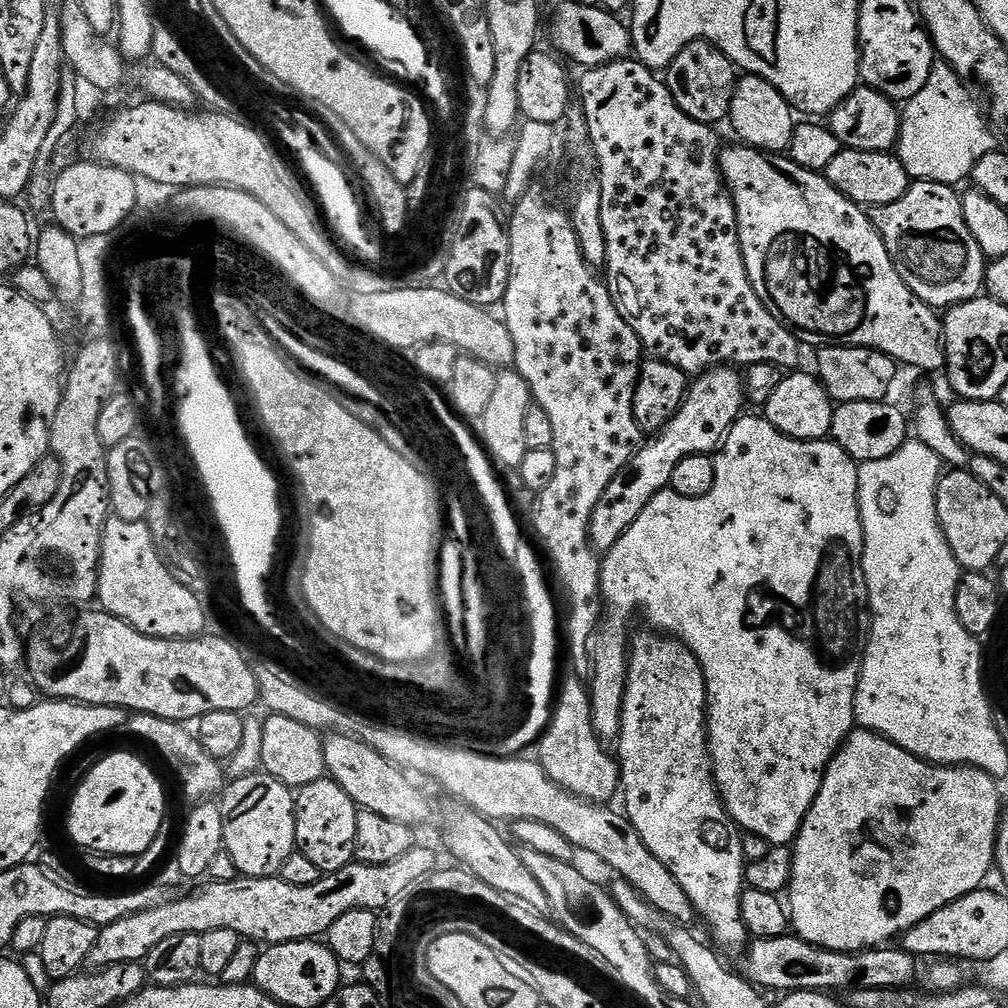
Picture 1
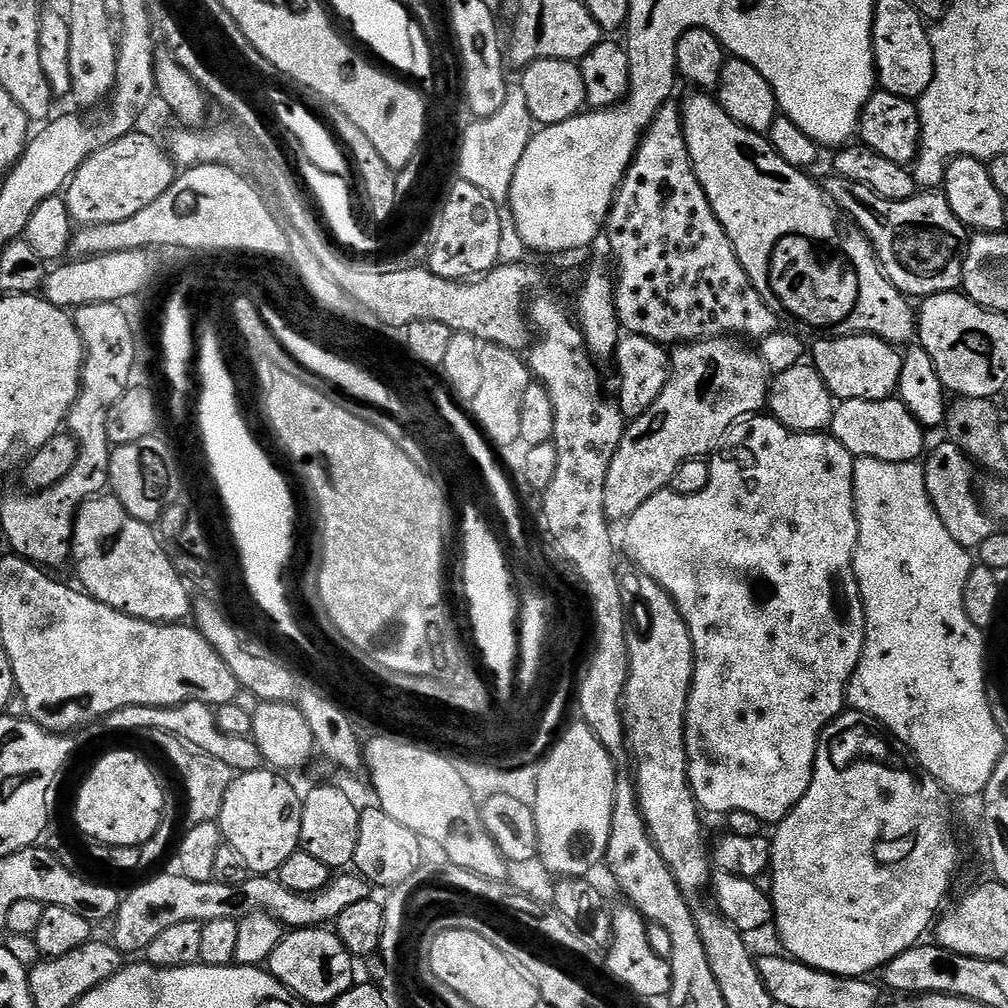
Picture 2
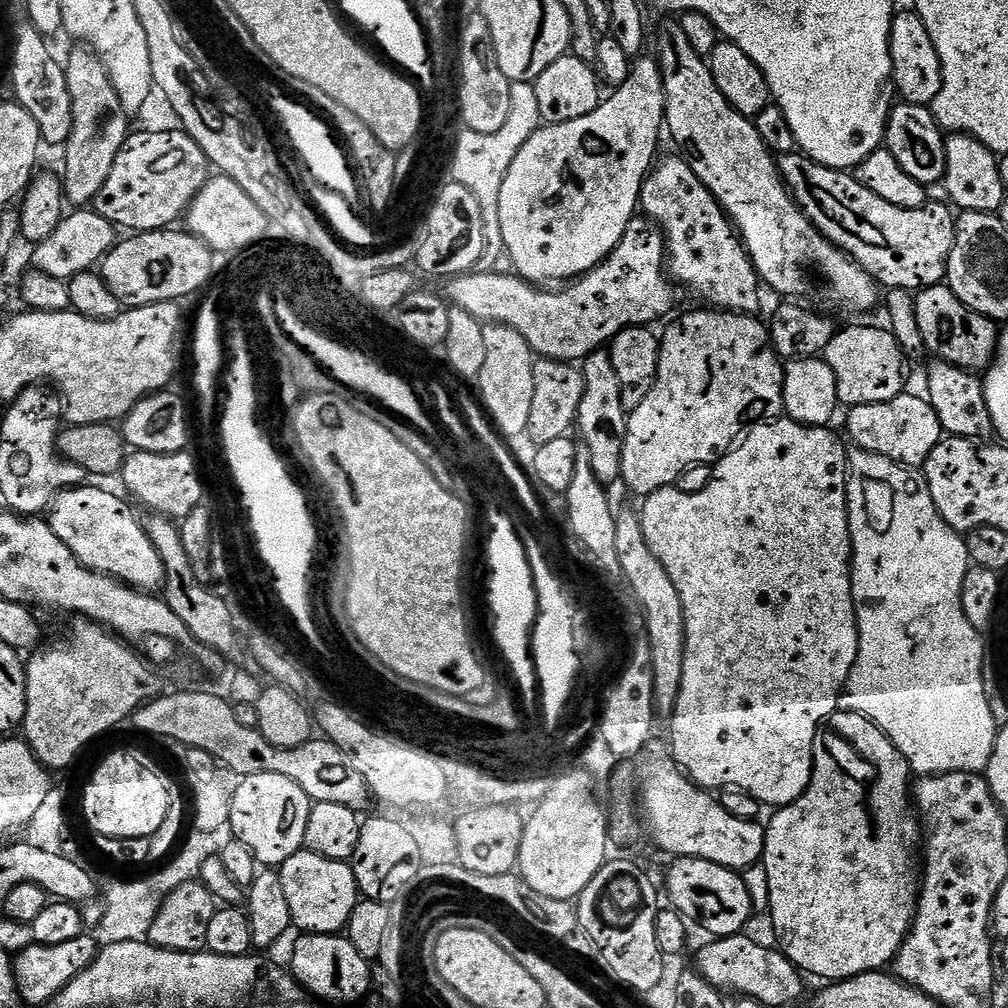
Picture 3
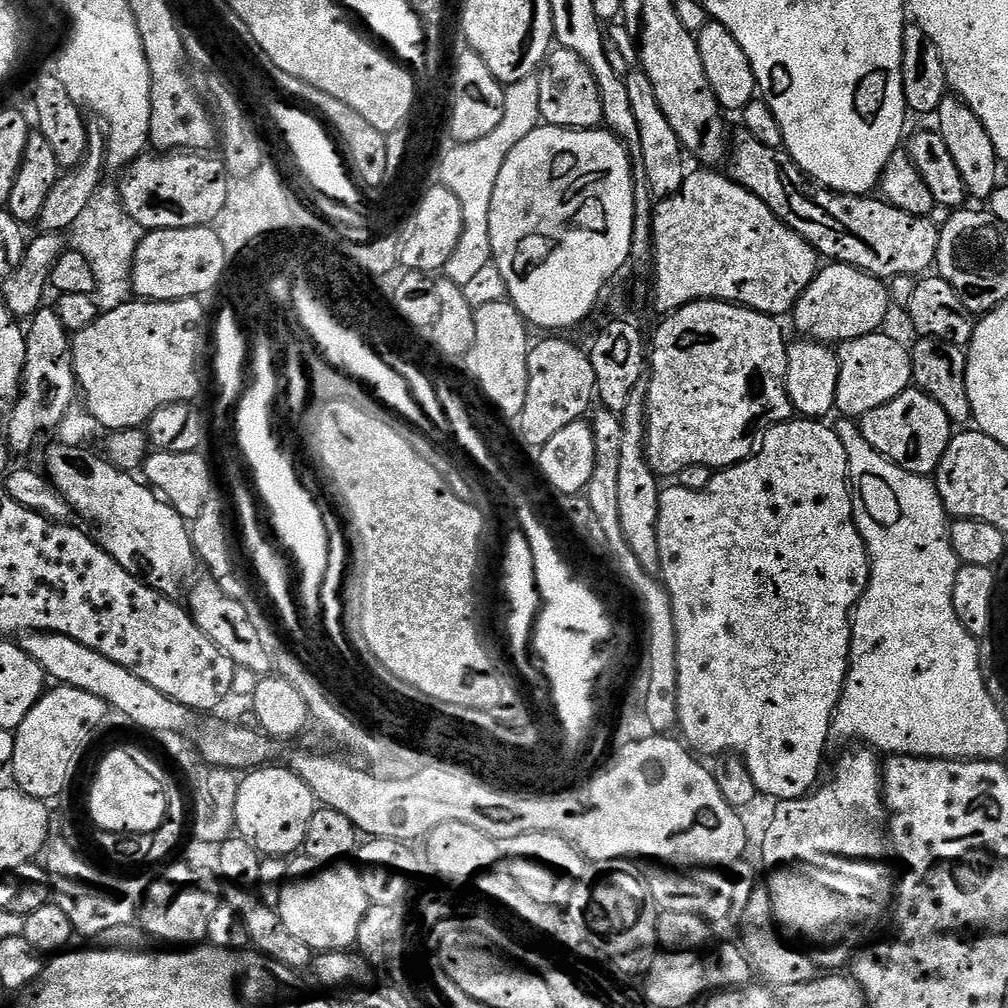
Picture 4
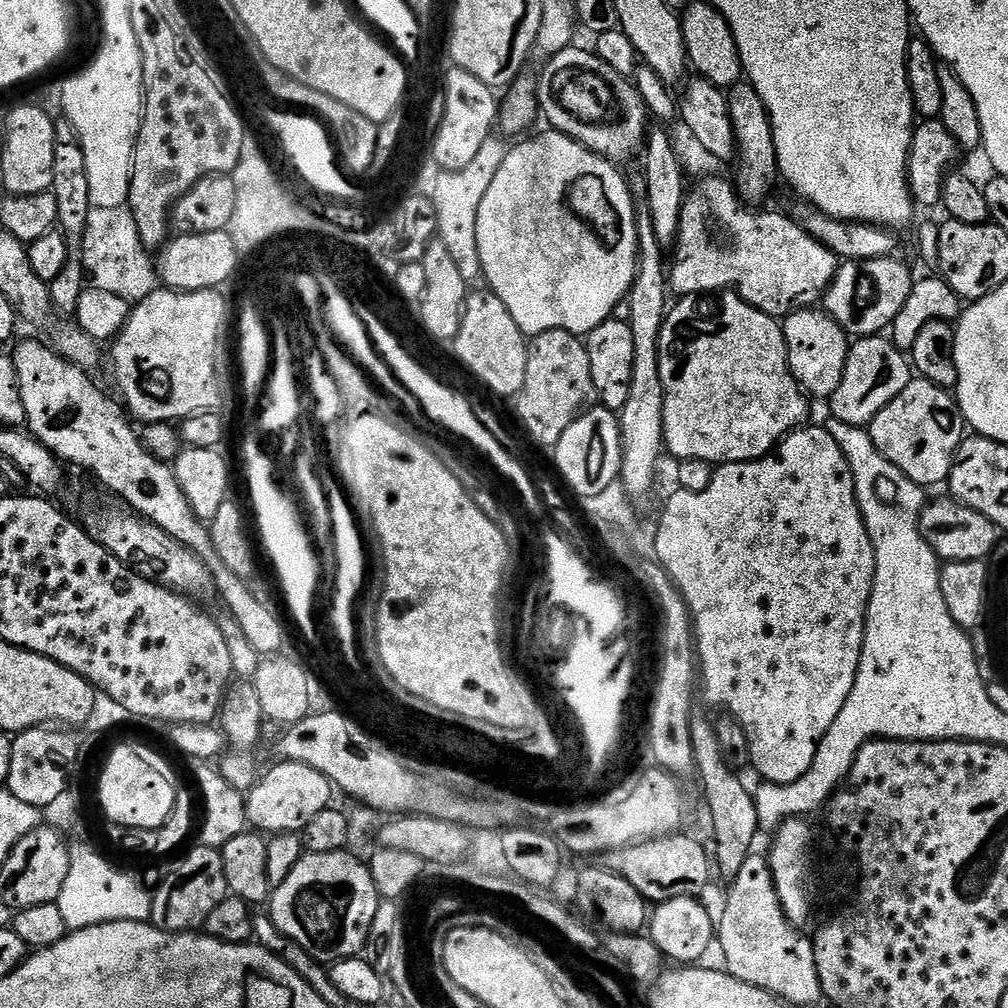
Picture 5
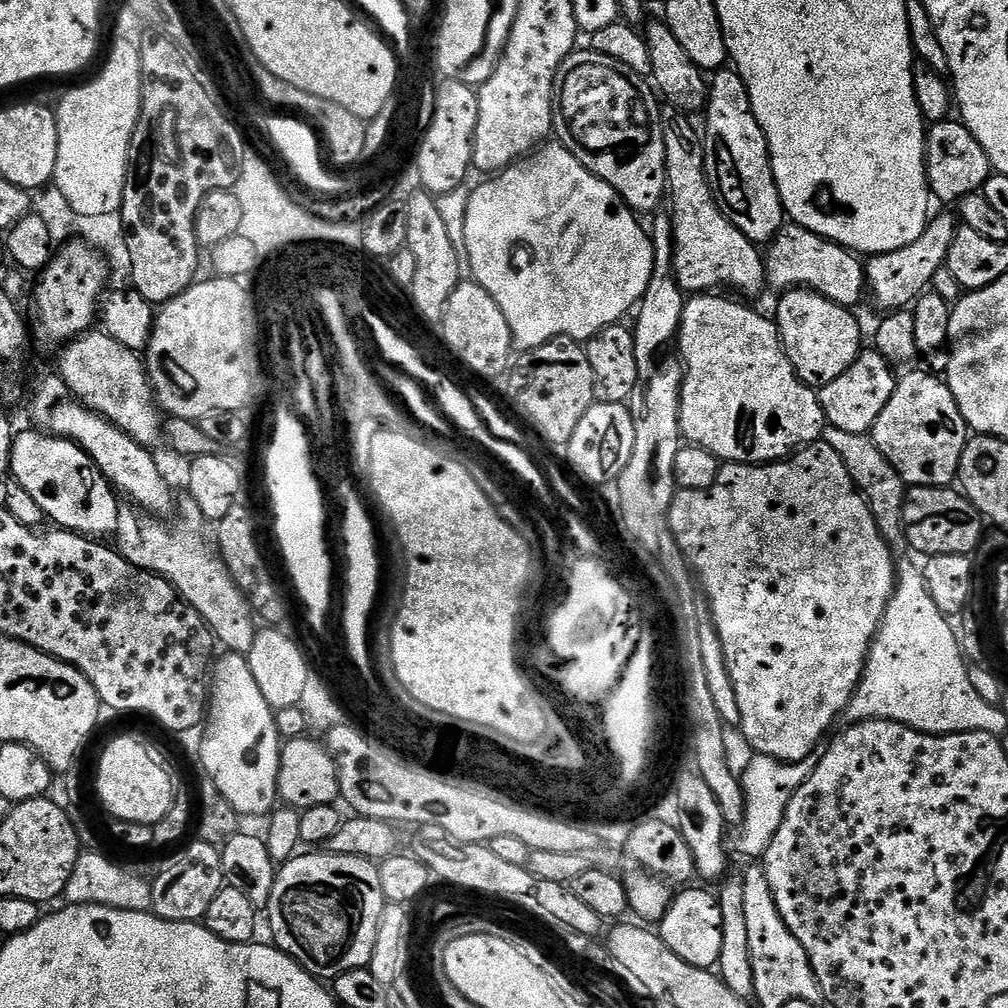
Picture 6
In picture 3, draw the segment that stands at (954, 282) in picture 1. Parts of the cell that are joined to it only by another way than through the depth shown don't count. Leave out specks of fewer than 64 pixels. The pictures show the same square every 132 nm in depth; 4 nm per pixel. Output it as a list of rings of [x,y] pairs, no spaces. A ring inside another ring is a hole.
[[[799,151],[783,153],[779,157],[778,163],[780,177],[787,184],[792,199],[804,211],[806,218],[810,218],[812,225],[835,248],[840,248],[856,263],[863,266],[872,275],[877,285],[888,290],[892,288],[919,290],[932,288],[945,279],[956,229],[956,216],[947,203],[944,205],[932,202],[918,210],[902,210],[898,206],[890,206],[890,202],[878,198],[878,194],[874,194],[874,190],[866,190],[866,186],[862,186],[862,182],[858,182],[851,171],[827,168]]]

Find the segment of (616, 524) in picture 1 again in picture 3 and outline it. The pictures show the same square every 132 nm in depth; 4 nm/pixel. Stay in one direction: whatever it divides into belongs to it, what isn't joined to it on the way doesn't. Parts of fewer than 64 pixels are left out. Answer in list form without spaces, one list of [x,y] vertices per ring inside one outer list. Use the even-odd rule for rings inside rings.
[[[704,311],[708,312],[688,312],[681,320],[674,321],[665,330],[664,336],[662,332],[662,335],[659,337],[660,357],[658,358],[658,370],[656,371],[654,386],[650,390],[650,394],[646,394],[646,398],[642,398],[642,406],[638,406],[638,410],[627,413],[628,425],[626,426],[625,445],[622,447],[620,480],[634,495],[640,496],[639,498],[646,498],[658,490],[673,487],[676,480],[690,466],[695,464],[710,464],[714,466],[725,454],[732,451],[734,445],[741,439],[746,425],[751,426],[775,420],[784,412],[784,364],[781,357],[776,355],[776,350],[770,343],[770,332],[766,327],[765,321],[763,324],[762,321],[756,320],[760,318],[743,312]]]

